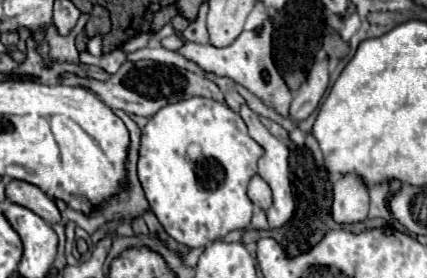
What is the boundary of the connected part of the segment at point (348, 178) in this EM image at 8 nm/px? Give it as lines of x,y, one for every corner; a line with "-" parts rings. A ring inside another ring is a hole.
356,173
340,175
334,181
332,217
342,225
368,217
368,185

